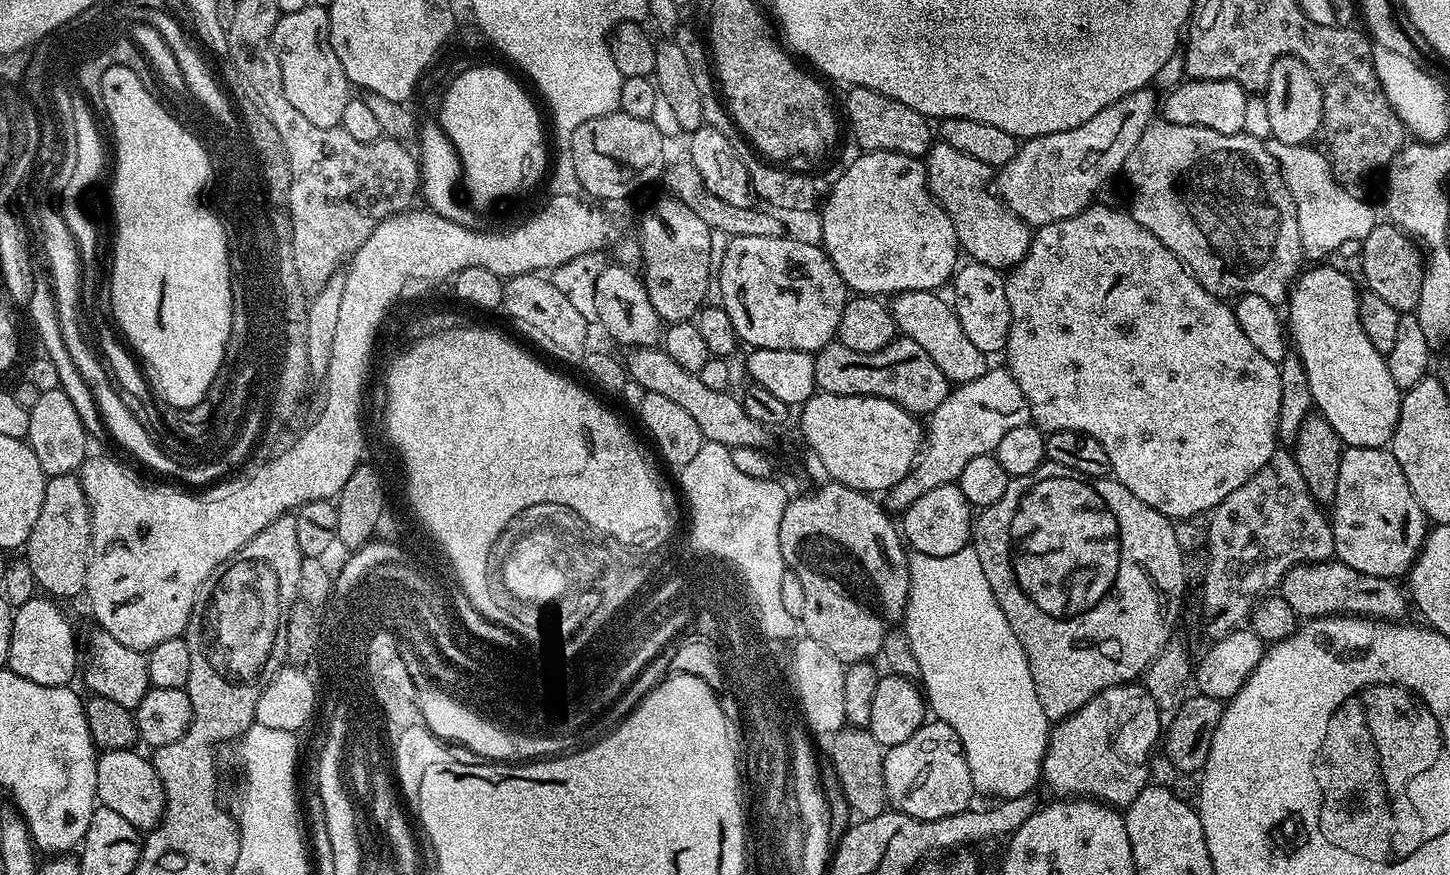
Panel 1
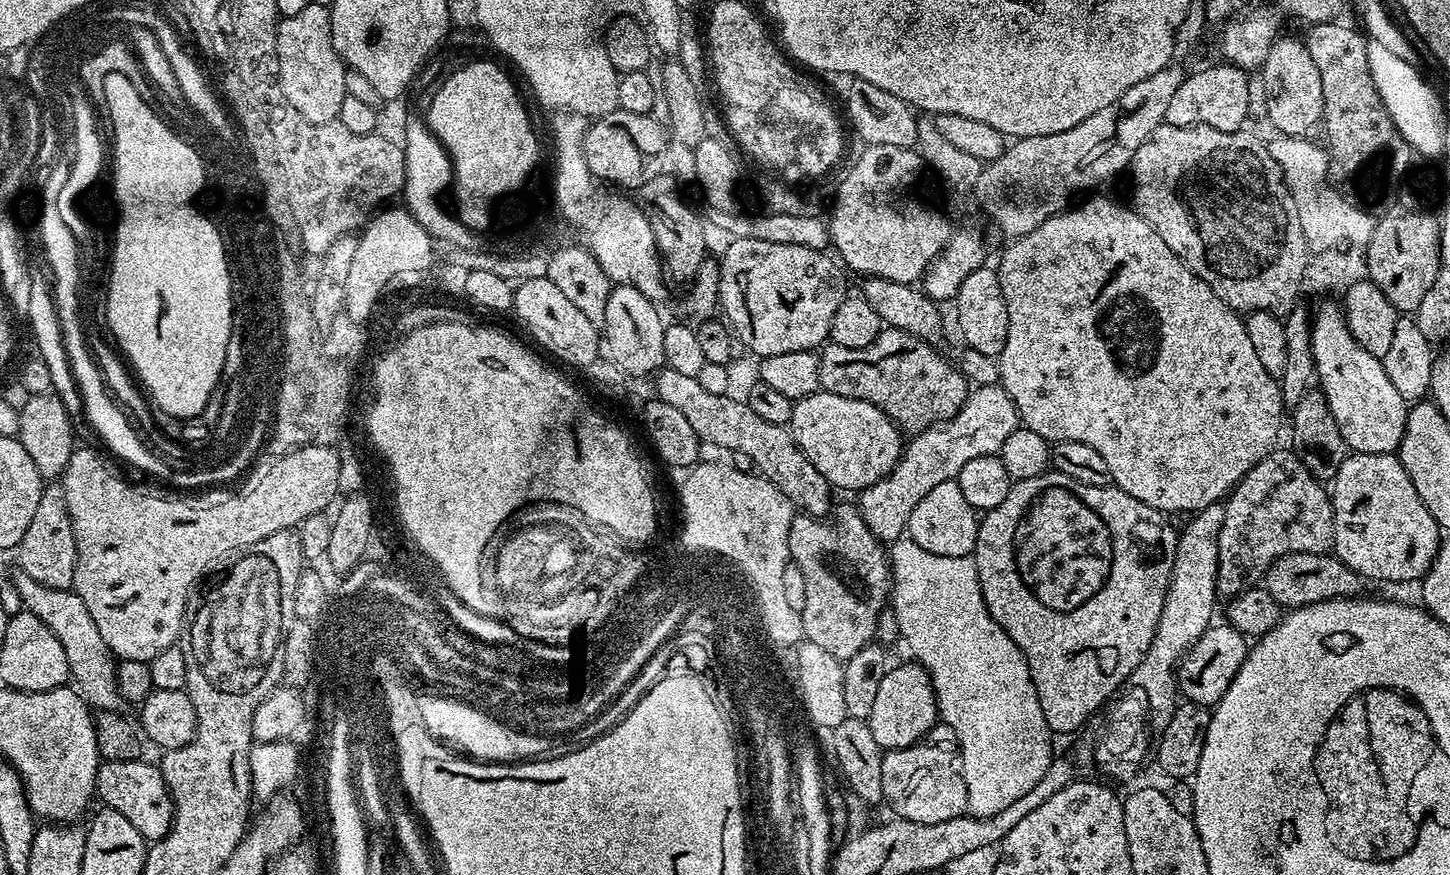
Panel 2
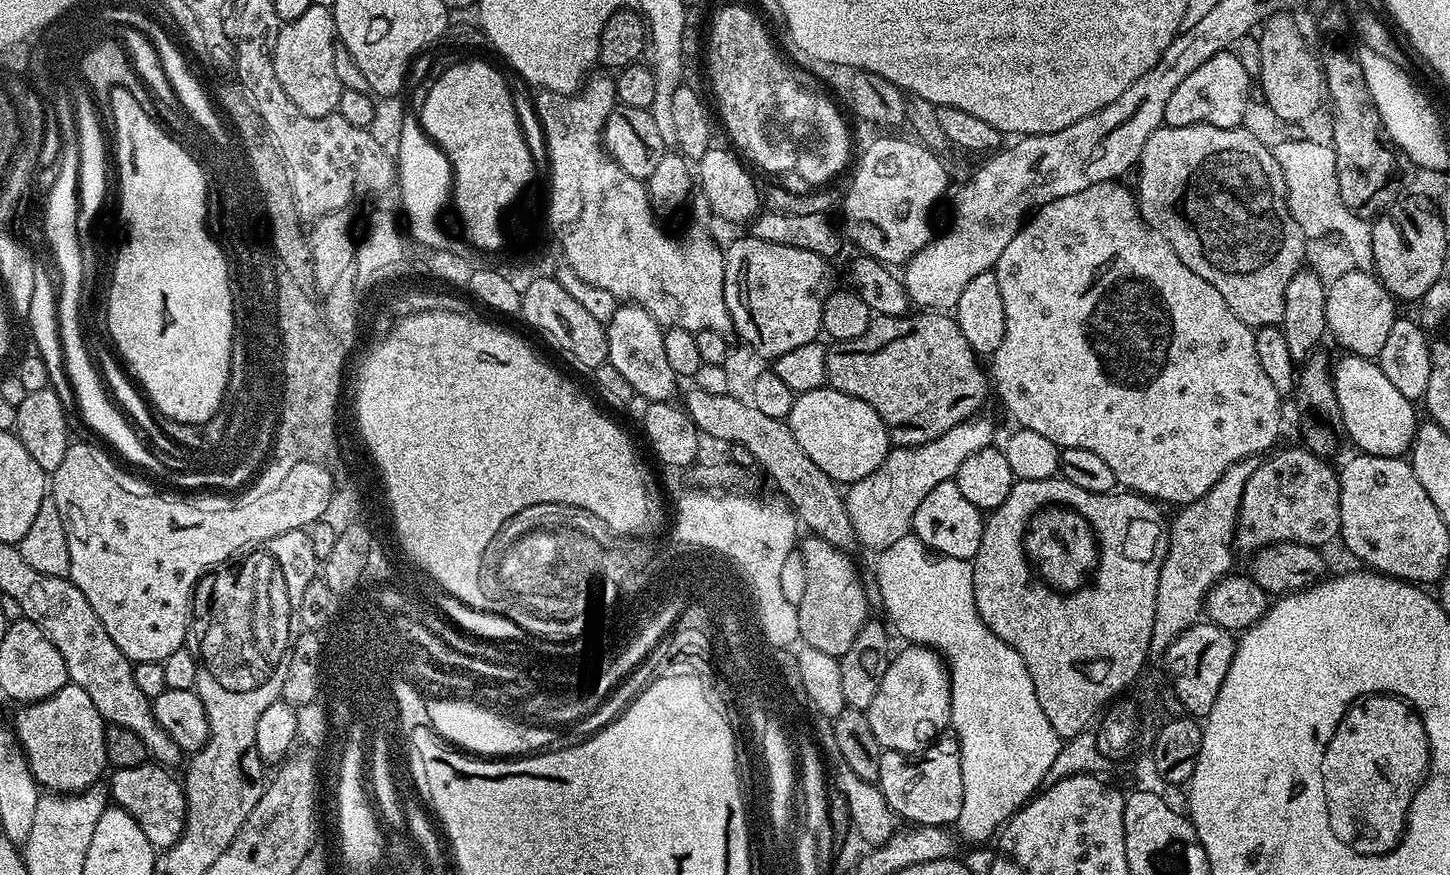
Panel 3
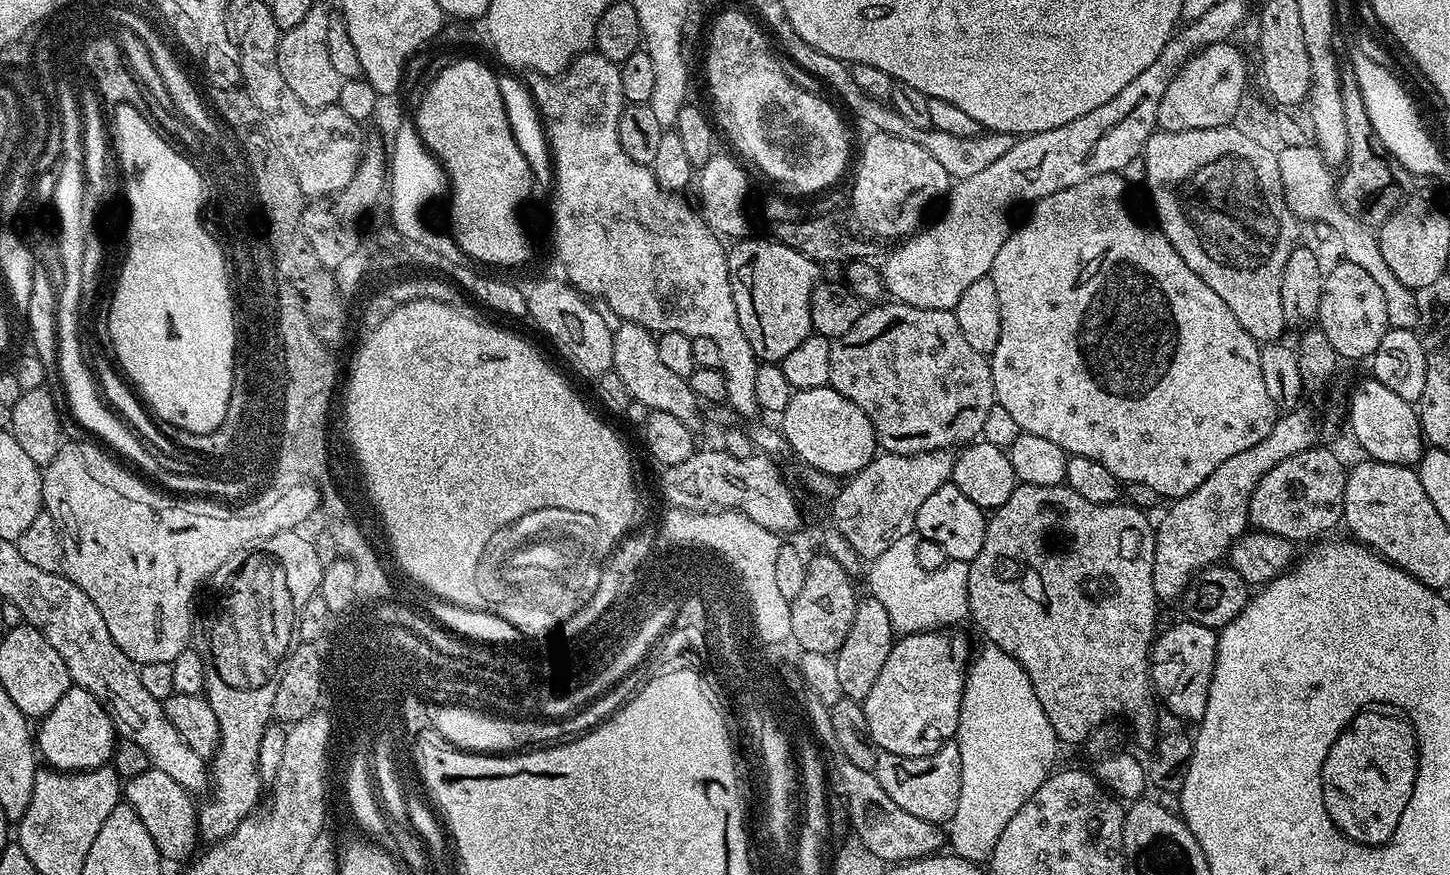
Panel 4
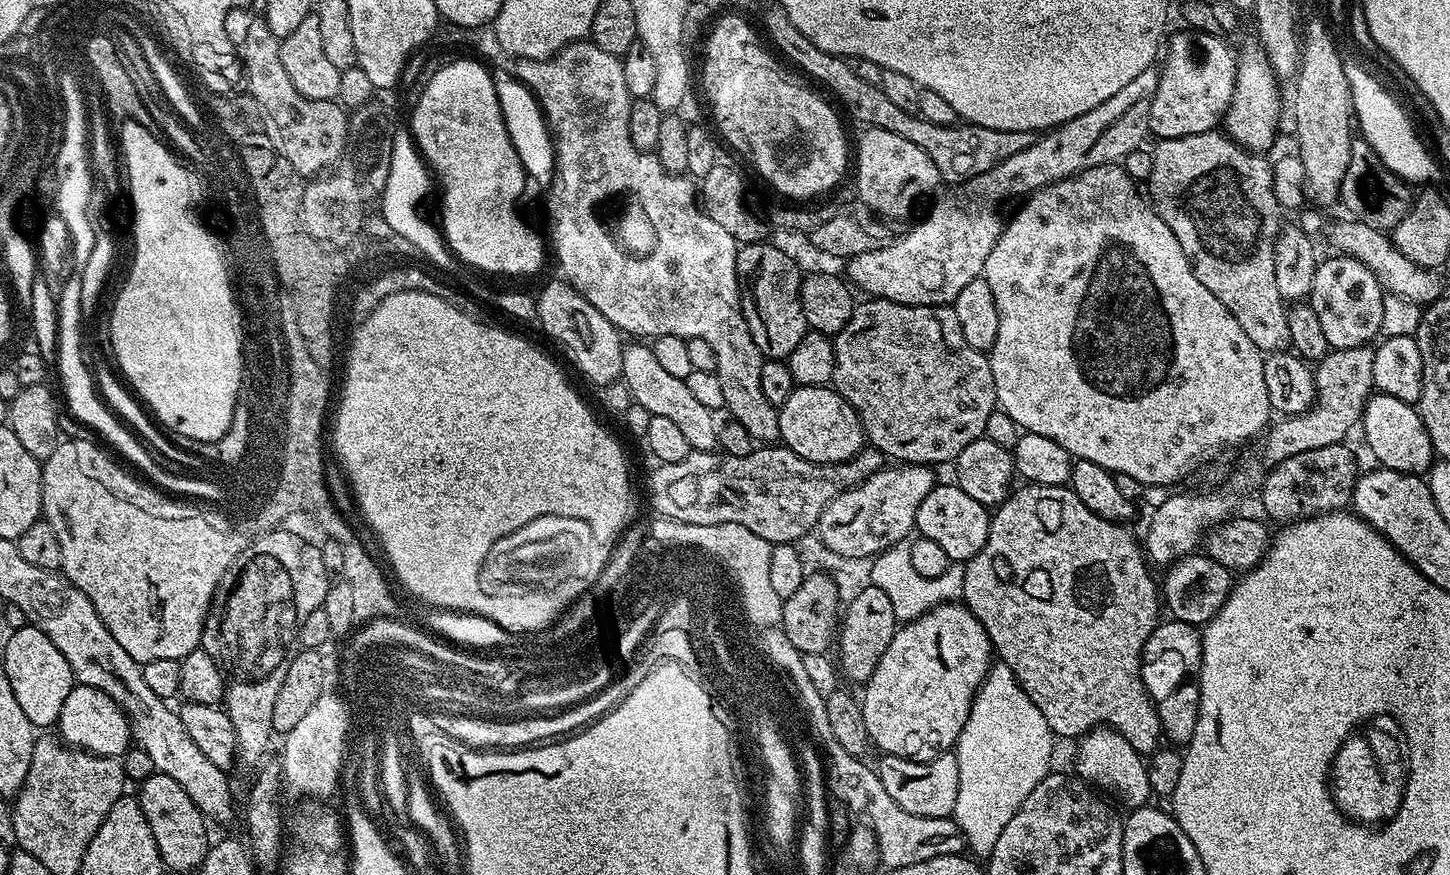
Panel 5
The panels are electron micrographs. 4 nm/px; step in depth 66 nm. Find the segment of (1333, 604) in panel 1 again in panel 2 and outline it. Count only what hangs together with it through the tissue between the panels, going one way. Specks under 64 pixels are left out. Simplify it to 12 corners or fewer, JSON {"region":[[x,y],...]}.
{"region":[[1282,554],[1266,587],[1281,609],[1359,597],[1366,584],[1337,556]]}

